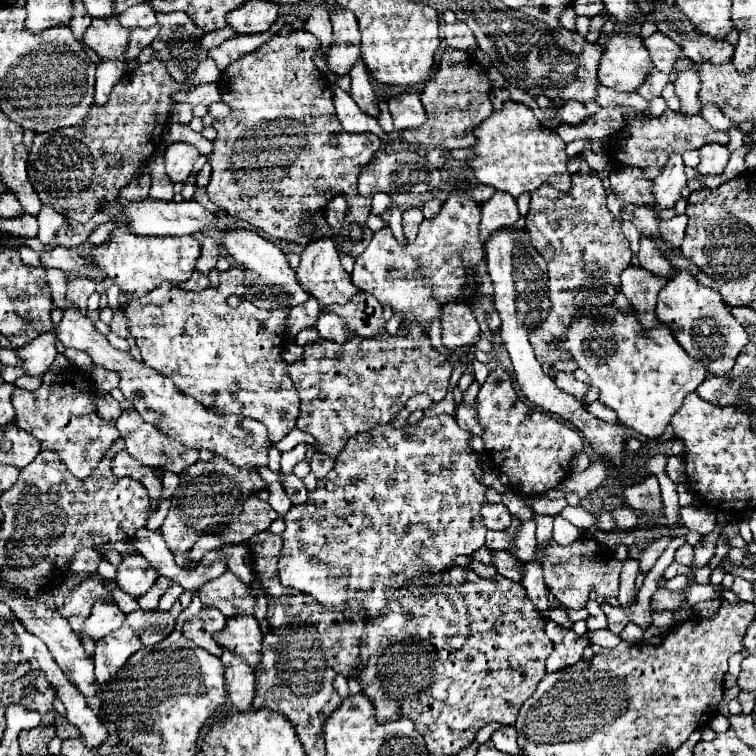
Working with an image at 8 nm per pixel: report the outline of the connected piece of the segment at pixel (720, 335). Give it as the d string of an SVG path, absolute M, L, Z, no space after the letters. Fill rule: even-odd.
M688 270L676 272L660 290L656 318L672 330L678 344L692 358L706 364L708 374L728 374L736 362L736 356L748 344L746 330L730 314L730 308L724 306L722 296L716 290L698 284Z

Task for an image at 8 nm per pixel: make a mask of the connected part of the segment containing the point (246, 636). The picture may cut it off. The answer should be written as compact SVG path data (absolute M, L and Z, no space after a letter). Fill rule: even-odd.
M236 614L226 620L226 626L214 634L216 644L224 646L240 656L246 658L246 662L256 668L260 662L260 646L262 646L262 630L254 616L248 614Z

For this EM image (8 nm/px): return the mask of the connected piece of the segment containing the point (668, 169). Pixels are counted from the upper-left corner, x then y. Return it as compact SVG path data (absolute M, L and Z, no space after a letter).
M672 154L668 166L664 166L664 170L652 180L652 196L654 196L652 208L656 212L664 208L674 208L684 186L686 186L686 176L684 176L682 156Z

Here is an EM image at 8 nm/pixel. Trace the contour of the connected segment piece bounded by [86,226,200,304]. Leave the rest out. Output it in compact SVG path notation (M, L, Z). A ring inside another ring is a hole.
M114 228L110 232L110 238L102 244L102 246L96 246L92 248L86 258L100 268L102 276L104 278L110 278L114 284L118 284L118 288L128 294L128 302L130 304L132 300L138 300L142 296L146 296L148 292L152 292L154 288L158 288L162 282L184 282L192 276L194 272L194 266L196 266L196 258L200 256L200 244L194 236L168 236L168 238L140 238L140 236L134 236L134 234L128 234L128 230L120 230Z

